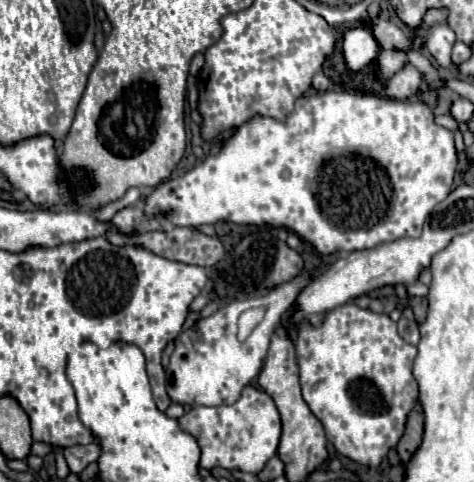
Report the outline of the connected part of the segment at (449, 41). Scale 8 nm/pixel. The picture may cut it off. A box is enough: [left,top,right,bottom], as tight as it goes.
[426,22,456,66]

